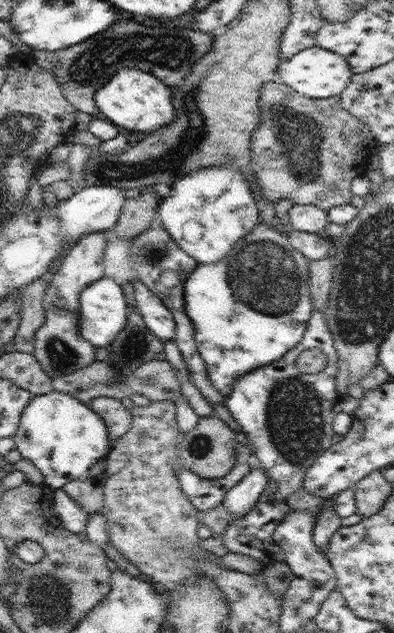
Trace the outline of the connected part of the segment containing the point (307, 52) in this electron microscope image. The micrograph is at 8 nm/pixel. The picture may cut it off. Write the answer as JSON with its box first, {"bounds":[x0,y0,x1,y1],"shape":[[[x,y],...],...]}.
{"bounds":[274,46,353,99],"shape":[[[314,46],[299,51],[299,54],[293,55],[290,59],[281,60],[274,74],[274,81],[286,84],[304,96],[325,99],[340,96],[353,75],[351,65],[341,55],[323,47]]]}

